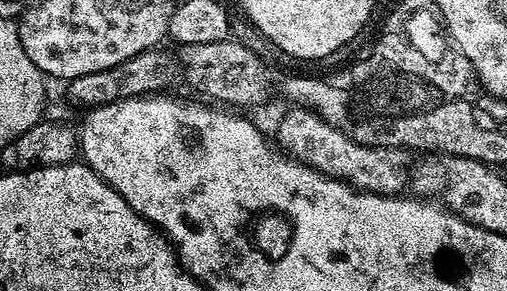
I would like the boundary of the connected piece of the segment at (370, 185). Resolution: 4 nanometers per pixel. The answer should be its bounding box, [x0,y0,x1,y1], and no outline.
[275,106,411,196]

